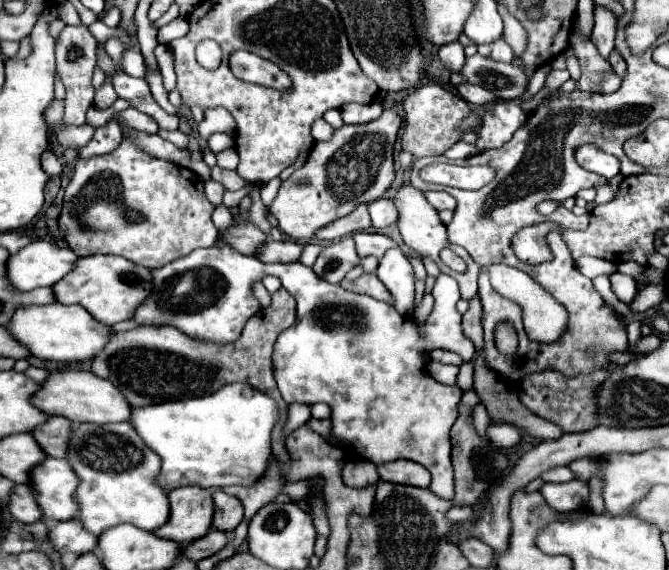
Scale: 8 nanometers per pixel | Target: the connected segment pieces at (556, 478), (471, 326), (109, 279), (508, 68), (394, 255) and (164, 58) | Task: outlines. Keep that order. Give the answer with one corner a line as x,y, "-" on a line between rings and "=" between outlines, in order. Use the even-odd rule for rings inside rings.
554,467
550,471
546,471
542,475
544,481
552,481
552,483
566,483
566,481
572,481
574,479
574,473
570,473
568,467
=
478,297
470,299
468,311
462,315
462,331
476,345
478,355
482,355
482,305
=
90,255
80,257
76,269
54,285
56,299
66,305
82,305
92,317
104,325
116,325
120,321
132,319
134,311
150,295
152,289
152,269
136,265
118,255
=
478,53
466,61
462,75
470,83
482,85
506,101
522,97
528,89
528,75
522,67
514,63
496,63
=
398,247
388,249
380,259
376,275
394,295
396,311
410,315
414,311
414,273
408,257
=
158,44
154,49
154,55
163,78
164,87
167,92
170,92
176,88
176,74
172,52
167,45

